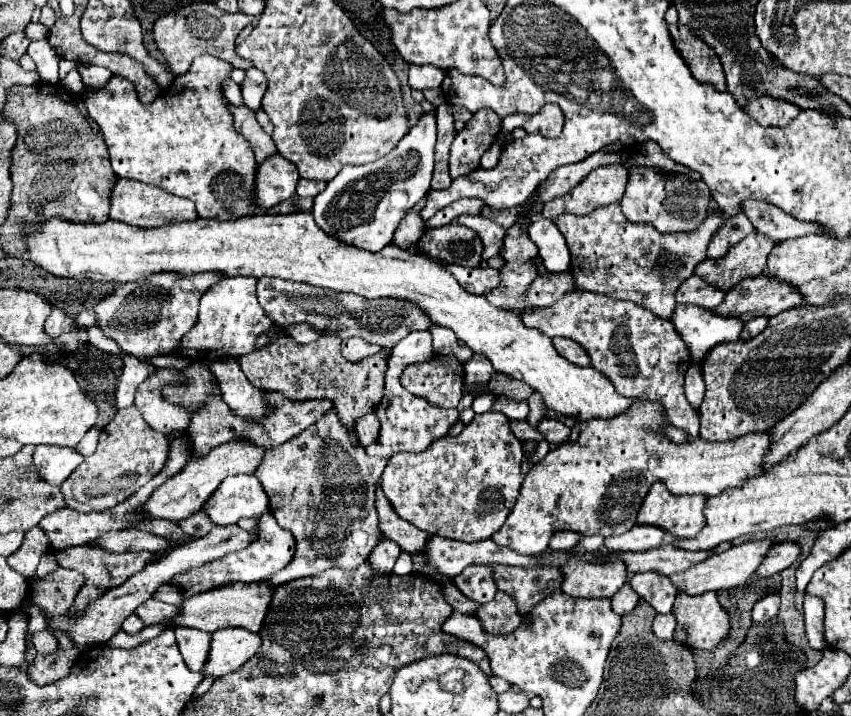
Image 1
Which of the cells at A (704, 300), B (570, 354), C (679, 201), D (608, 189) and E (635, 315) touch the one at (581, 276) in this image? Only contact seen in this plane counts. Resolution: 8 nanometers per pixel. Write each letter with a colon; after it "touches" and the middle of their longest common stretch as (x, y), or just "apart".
A: touches (678, 287)
B: apart
C: touches (654, 226)
D: touches (586, 214)
E: touches (625, 301)

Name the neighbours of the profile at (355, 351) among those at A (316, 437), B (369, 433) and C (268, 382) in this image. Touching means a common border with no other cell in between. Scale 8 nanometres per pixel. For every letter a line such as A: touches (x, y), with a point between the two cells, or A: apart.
A: apart
B: apart
C: touches (349, 360)

